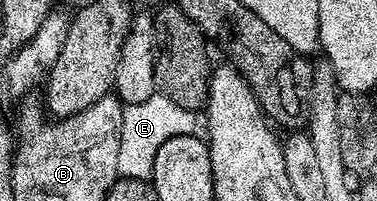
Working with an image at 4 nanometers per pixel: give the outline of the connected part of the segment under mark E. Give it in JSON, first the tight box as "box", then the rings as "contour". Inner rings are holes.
{"box":[117,94,197,180],"contour":[[[162,94],[151,95],[141,103],[129,103],[122,113],[122,129],[120,130],[120,144],[118,145],[117,176],[125,179],[151,180],[154,169],[154,157],[170,137],[179,135],[195,135],[197,112],[182,109],[182,105],[174,105]]]}

